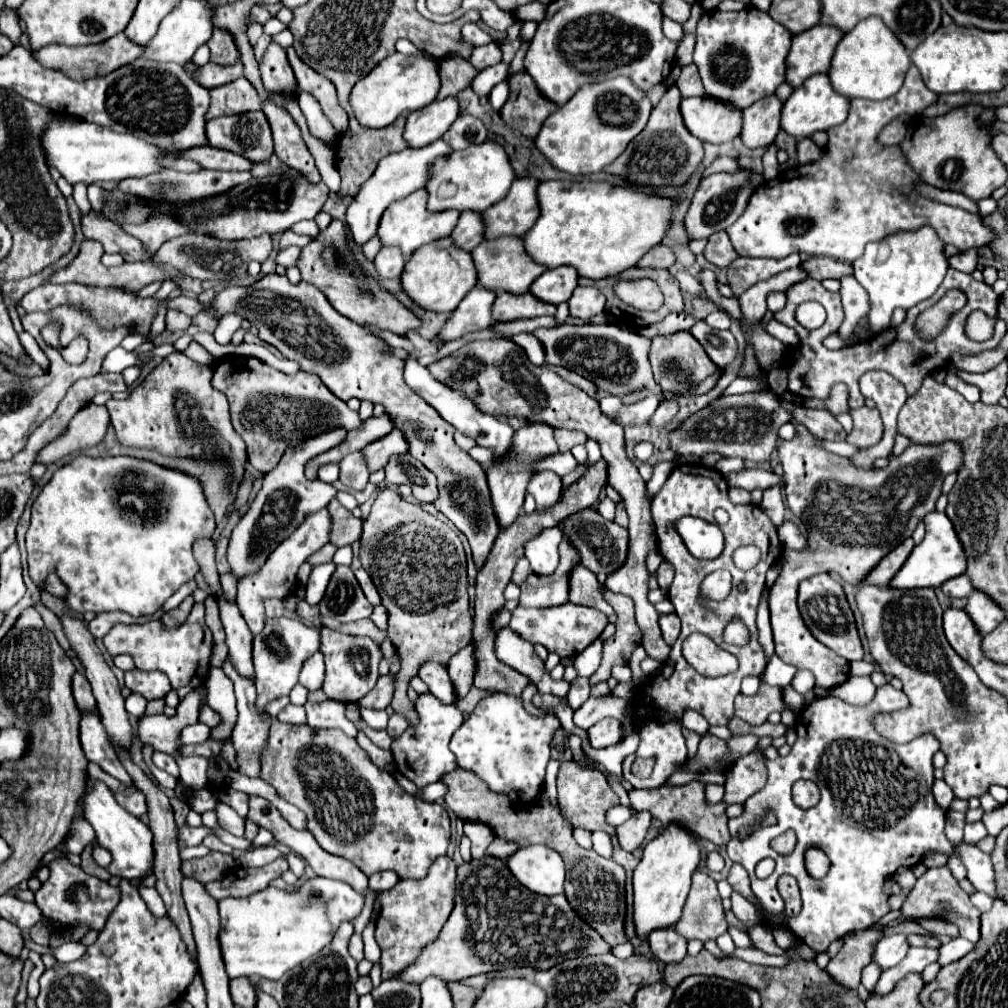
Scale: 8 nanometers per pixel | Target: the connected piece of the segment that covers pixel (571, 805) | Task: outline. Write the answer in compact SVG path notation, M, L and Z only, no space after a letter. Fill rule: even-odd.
M563 761L557 775L557 795L559 807L563 809L563 815L573 823L573 827L581 827L587 831L605 831L609 835L615 835L615 827L611 827L605 821L605 813L607 809L619 803L619 797L613 793L601 771L583 769L575 761Z

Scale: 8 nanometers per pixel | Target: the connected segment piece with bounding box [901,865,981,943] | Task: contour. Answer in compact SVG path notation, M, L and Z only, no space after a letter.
M947 865L937 867L937 869L927 869L927 873L923 877L917 879L911 895L907 897L907 901L903 903L903 921L913 921L919 917L943 917L947 921L957 923L961 937L969 939L971 943L979 941L979 927L981 927L981 913L979 909L969 901L969 895L965 891L961 891L959 881L953 877L953 873L949 871Z

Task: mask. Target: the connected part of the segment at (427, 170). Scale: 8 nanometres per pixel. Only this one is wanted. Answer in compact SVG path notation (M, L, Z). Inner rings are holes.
M437 139L435 143L427 145L427 147L421 147L421 149L403 149L399 153L391 153L387 157L383 157L377 165L377 171L371 175L369 181L365 181L357 193L357 197L353 199L353 203L349 205L347 209L347 225L351 229L351 235L357 243L365 243L369 241L375 233L377 233L377 227L379 227L379 219L383 215L383 211L397 199L403 199L407 195L411 195L413 191L417 189L423 189L425 183L429 181L429 175L431 175L431 165L435 163L435 159L441 159L441 157L447 157L451 155L451 147L443 141L443 139Z

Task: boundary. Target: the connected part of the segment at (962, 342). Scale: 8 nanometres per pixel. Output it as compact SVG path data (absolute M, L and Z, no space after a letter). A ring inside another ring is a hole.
M949 269L949 271L947 271L947 277L945 277L943 285L937 289L937 293L935 293L931 299L927 299L927 301L911 307L911 309L907 311L905 321L903 321L899 327L891 327L878 333L878 335L873 335L868 340L857 342L855 347L843 347L843 349L839 349L839 351L829 351L829 349L823 347L823 339L825 339L829 333L837 331L839 325L843 323L843 317L845 317L845 315L843 315L843 307L841 307L841 297L839 297L839 293L827 291L819 281L815 281L815 279L805 279L805 281L801 281L801 283L797 283L797 285L793 285L793 287L787 289L787 305L785 305L785 309L781 309L781 311L775 313L775 319L777 319L777 321L785 323L787 327L793 327L793 329L797 331L797 335L799 335L799 345L797 345L795 349L791 349L793 353L789 353L787 363L785 363L787 383L789 383L789 385L787 385L787 391L791 391L791 393L795 393L795 395L799 395L799 397L803 397L803 399L807 399L807 397L827 399L829 389L831 389L833 383L845 383L845 385L849 387L849 407L851 407L851 409L857 409L857 407L863 407L863 401L865 401L865 397L863 397L861 391L859 391L859 377L861 377L865 371L869 371L869 369L883 369L883 371L891 373L897 381L901 381L901 383L905 385L905 389L907 389L907 395L911 397L911 395L915 395L915 391L919 391L919 387L923 385L923 379L925 379L927 375L931 375L931 373L937 373L937 371L945 369L945 367L951 363L951 357L953 357L955 353L959 353L959 355L977 355L977 353L981 353L981 351L995 349L995 347L999 345L999 341L1001 341L1003 335L1007 333L1007 323L1003 323L1003 321L999 319L997 301L999 301L999 297L995 295L995 291L993 291L989 285L973 279L973 277L967 275L967 273L961 273L961 271L957 271L957 269ZM951 289L963 291L963 293L967 295L967 305L952 315L945 329L935 340L921 341L921 339L915 335L915 329L913 329L913 323L915 323L917 315L919 315L923 309L935 305L935 303L937 303L947 291L951 291ZM805 297L821 303L821 305L825 307L825 311L827 311L827 321L825 321L825 325L819 327L819 329L815 329L815 331L807 331L807 329L803 329L803 327L795 321L795 309L797 309L797 305L795 305L793 301L803 303ZM975 309L981 309L981 311L985 311L989 317L997 319L997 323L995 323L995 335L993 335L989 341L985 341L985 343L975 343L975 341L966 338L964 328L967 317L969 317L971 311L975 311Z

